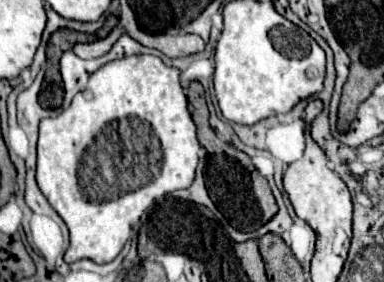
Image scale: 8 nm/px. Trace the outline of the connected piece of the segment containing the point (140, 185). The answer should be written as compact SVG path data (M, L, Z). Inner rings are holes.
M129 56L101 66L83 92L57 118L43 118L39 124L37 144L37 184L53 210L65 220L71 242L65 262L89 258L105 264L117 258L125 242L131 238L133 226L143 212L157 200L175 190L185 190L195 180L201 144L195 136L195 124L187 110L187 96L179 84L179 70L165 66L157 56ZM123 144L121 162L113 162L111 174L99 160L99 154L117 154L111 148Z

